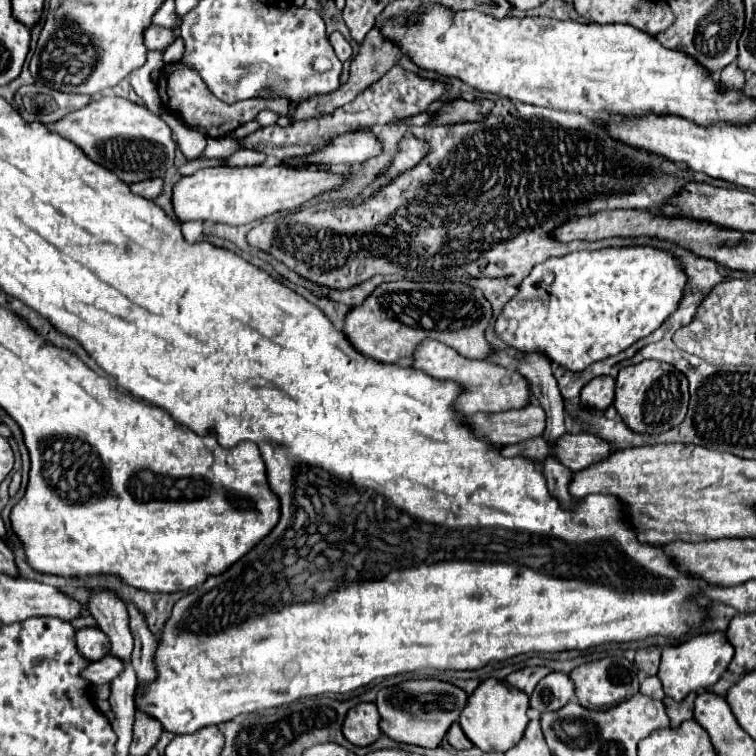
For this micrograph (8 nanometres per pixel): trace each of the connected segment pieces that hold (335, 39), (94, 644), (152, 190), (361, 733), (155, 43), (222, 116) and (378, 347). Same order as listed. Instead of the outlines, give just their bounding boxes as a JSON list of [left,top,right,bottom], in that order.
[[329,32,353,62],[77,628,109,662],[131,180,163,200],[343,704,379,746],[143,24,171,50],[157,62,289,138],[343,280,493,364]]

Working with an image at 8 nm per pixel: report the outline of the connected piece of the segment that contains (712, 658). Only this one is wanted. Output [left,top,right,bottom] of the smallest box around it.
[657,632,733,702]

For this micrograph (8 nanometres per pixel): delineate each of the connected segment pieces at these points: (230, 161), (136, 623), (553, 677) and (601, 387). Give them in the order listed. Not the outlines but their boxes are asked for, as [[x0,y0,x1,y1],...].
[[223,150,265,166],[129,612,157,682],[531,672,573,712],[581,376,615,410]]

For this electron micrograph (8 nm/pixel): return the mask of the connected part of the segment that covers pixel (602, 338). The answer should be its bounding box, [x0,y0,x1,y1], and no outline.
[493,246,687,372]

